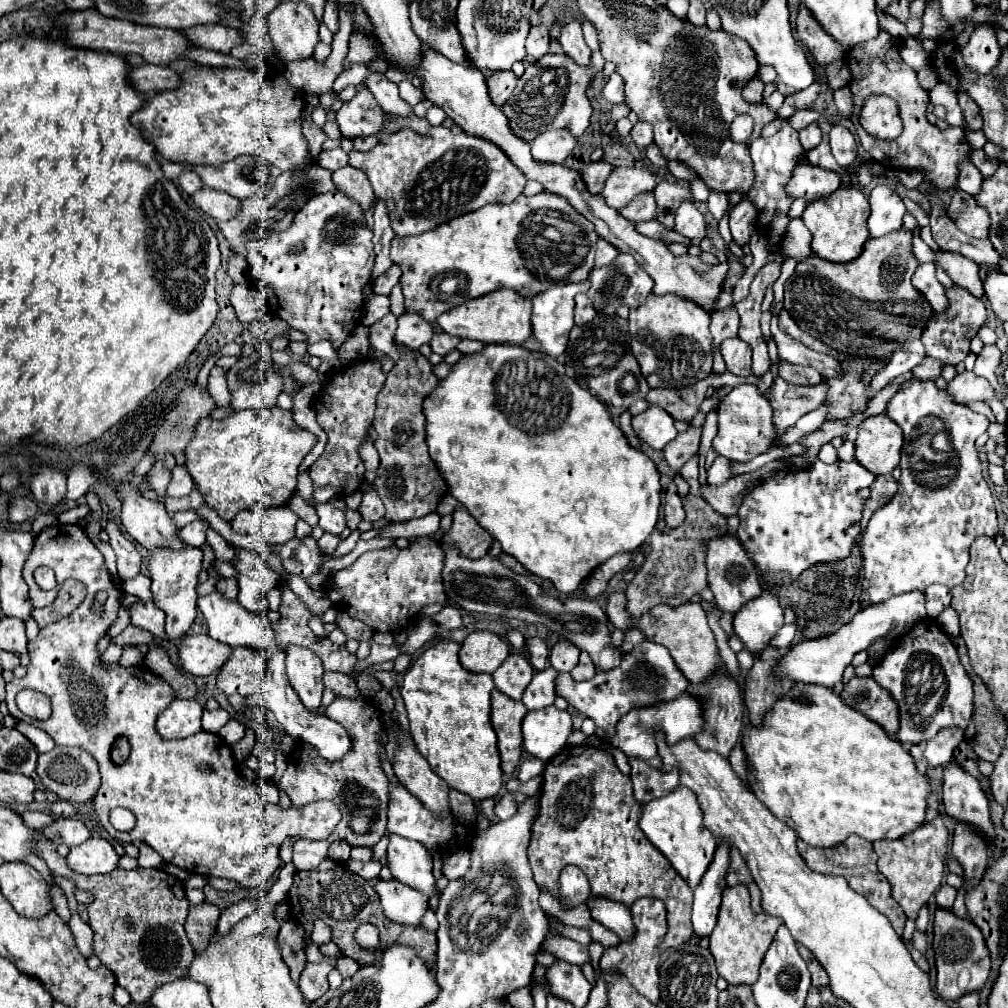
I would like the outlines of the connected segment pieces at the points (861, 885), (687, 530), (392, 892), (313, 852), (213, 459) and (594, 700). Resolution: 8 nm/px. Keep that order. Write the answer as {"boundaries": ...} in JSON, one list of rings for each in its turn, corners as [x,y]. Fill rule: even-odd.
{"boundaries":[[[[849,836],[849,848],[845,844],[837,846],[837,848],[831,848],[831,850],[825,850],[825,848],[813,848],[809,844],[805,844],[803,840],[797,840],[797,848],[799,848],[799,854],[801,858],[807,862],[807,866],[813,870],[813,872],[819,872],[819,874],[835,874],[835,876],[847,876],[849,878],[849,886],[859,892],[861,896],[865,896],[869,900],[869,904],[873,908],[877,908],[883,916],[889,918],[893,930],[901,936],[903,934],[903,926],[907,922],[907,916],[905,912],[901,910],[901,906],[891,898],[891,888],[889,888],[889,882],[885,880],[885,876],[881,876],[881,872],[877,870],[877,854],[873,852],[873,846],[869,840],[861,838],[861,836]]],[[[687,494],[683,506],[687,512],[685,524],[679,528],[657,524],[657,528],[651,534],[651,544],[663,544],[663,548],[653,548],[647,554],[647,560],[643,562],[643,566],[639,568],[639,572],[625,590],[627,612],[633,620],[639,620],[645,612],[649,612],[659,604],[681,606],[709,586],[707,568],[705,568],[707,542],[727,532],[727,520],[719,512],[715,512],[701,496]]],[[[377,880],[375,890],[379,894],[383,912],[389,920],[405,926],[419,928],[425,912],[429,910],[427,896],[421,896],[415,888],[401,884],[399,880]]],[[[337,696],[327,708],[325,716],[333,718],[335,722],[343,724],[351,736],[351,750],[337,762],[329,762],[317,754],[311,744],[301,742],[297,754],[287,764],[287,770],[281,778],[281,788],[289,794],[295,806],[303,802],[315,800],[331,800],[343,812],[341,822],[337,824],[335,832],[327,840],[297,840],[293,844],[293,864],[297,870],[315,870],[319,862],[327,856],[327,848],[333,840],[347,840],[351,846],[375,846],[387,830],[387,808],[389,808],[389,780],[381,766],[381,742],[379,732],[383,730],[381,712],[367,702],[363,696],[359,698],[345,698]],[[325,768],[327,772],[321,772]]],[[[279,406],[257,412],[235,412],[227,420],[201,418],[195,426],[195,436],[187,446],[187,470],[193,476],[197,490],[205,496],[205,504],[217,510],[223,520],[233,520],[239,510],[263,510],[271,506],[285,506],[295,492],[297,468],[315,444],[317,436],[305,428],[299,428],[293,420],[293,412],[283,410]]],[[[643,642],[641,646],[625,652],[621,664],[607,672],[597,672],[589,682],[575,682],[571,674],[561,674],[557,678],[557,694],[563,696],[577,712],[585,714],[595,722],[595,726],[607,734],[615,734],[617,722],[631,708],[649,708],[659,702],[673,700],[681,696],[689,686],[689,680],[681,674],[667,648],[657,642]]]]}

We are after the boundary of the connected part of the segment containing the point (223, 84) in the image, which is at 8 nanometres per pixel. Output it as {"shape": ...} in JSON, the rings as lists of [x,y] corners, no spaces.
{"shape":[[[187,68],[183,76],[185,88],[177,88],[177,92],[157,92],[157,96],[147,98],[145,108],[133,114],[133,126],[143,132],[145,140],[151,142],[163,158],[189,166],[221,166],[241,154],[259,154],[263,160],[281,170],[317,164],[317,160],[311,158],[307,140],[301,132],[303,92],[291,88],[283,76],[267,80],[253,70],[237,68]]]}

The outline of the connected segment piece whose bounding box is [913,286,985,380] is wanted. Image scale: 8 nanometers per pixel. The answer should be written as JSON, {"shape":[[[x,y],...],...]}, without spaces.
{"shape":[[[955,286],[953,290],[947,290],[947,296],[949,296],[949,302],[951,302],[949,312],[933,314],[931,320],[927,322],[923,338],[921,338],[923,344],[925,344],[927,356],[929,356],[929,360],[925,360],[925,362],[921,362],[919,366],[913,368],[913,376],[921,378],[921,380],[935,380],[941,374],[941,364],[955,366],[961,360],[965,360],[965,356],[969,352],[971,338],[977,334],[977,330],[985,322],[985,304],[979,298],[971,296],[965,288]]]}

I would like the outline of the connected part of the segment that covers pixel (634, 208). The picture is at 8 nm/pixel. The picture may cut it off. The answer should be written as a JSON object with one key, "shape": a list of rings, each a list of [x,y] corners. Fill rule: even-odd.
{"shape":[[[637,196],[629,202],[629,206],[625,206],[623,210],[619,210],[621,216],[625,216],[631,222],[649,222],[649,220],[657,220],[657,202],[655,196]]]}

